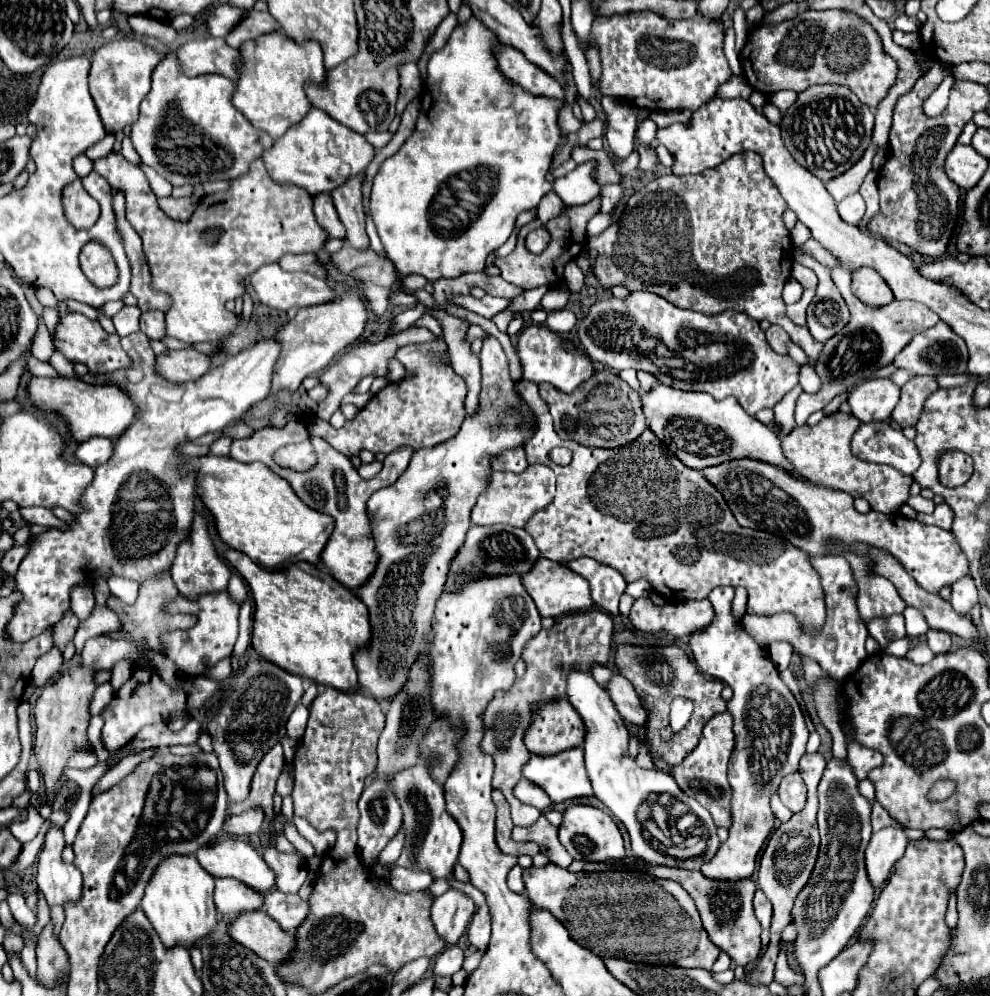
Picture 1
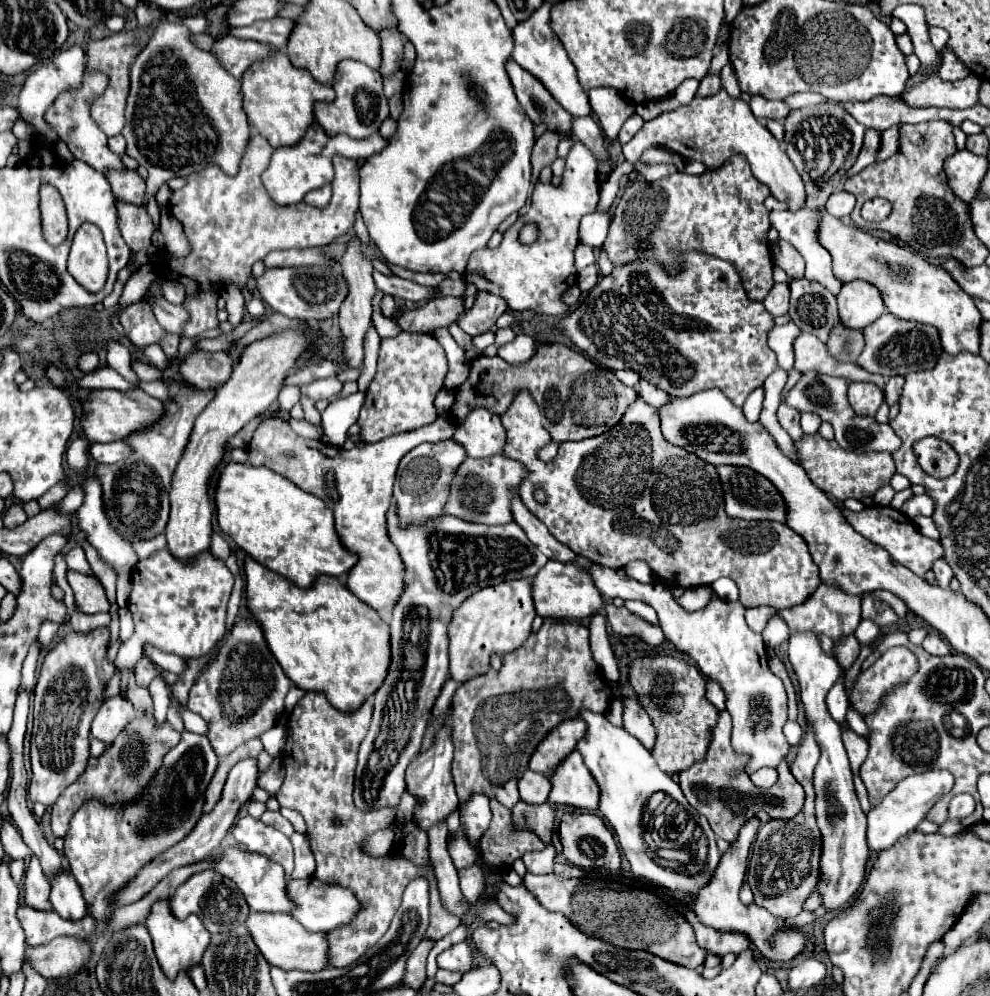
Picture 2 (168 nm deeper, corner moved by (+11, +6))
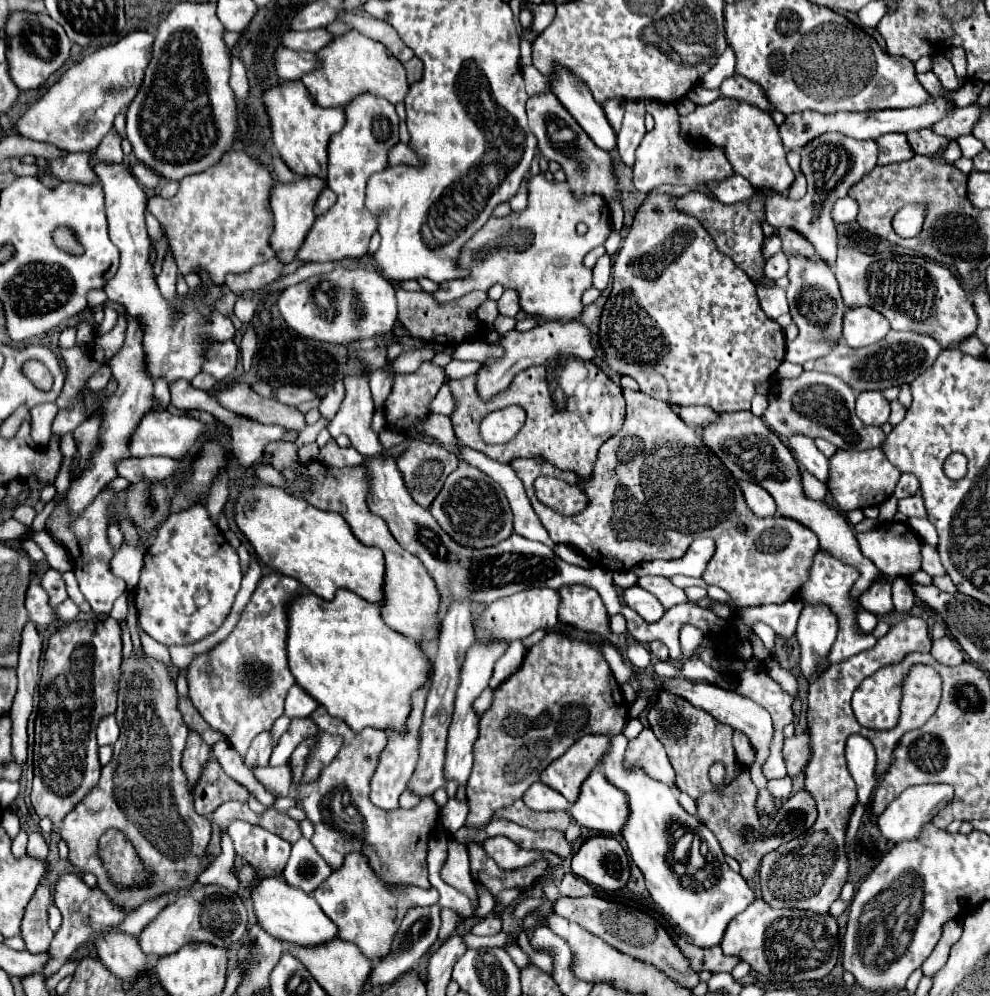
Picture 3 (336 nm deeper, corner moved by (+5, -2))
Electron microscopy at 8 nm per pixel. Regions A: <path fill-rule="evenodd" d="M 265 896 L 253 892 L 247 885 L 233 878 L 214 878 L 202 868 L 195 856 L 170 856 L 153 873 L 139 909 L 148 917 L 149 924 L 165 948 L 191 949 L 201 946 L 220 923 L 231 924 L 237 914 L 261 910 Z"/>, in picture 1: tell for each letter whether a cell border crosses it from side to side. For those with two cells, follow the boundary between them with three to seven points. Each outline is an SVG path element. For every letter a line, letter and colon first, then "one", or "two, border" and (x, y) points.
A: two, border (215, 878), (212, 899), (220, 922)

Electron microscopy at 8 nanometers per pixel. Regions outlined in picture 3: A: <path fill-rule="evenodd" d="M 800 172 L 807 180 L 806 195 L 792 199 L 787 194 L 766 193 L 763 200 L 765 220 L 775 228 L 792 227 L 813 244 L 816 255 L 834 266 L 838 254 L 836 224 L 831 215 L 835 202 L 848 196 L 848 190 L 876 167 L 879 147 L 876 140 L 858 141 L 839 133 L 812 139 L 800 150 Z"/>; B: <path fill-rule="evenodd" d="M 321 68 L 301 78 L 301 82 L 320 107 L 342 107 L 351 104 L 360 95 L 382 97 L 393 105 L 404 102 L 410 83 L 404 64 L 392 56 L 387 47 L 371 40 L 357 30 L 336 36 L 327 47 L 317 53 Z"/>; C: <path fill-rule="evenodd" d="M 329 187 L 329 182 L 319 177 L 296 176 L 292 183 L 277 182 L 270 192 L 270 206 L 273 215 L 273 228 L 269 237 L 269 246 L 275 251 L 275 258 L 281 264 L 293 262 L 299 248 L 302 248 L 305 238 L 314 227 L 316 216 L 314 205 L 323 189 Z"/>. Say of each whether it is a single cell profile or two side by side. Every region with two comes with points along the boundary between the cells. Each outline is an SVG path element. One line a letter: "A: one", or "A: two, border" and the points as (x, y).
A: one
B: one
C: one

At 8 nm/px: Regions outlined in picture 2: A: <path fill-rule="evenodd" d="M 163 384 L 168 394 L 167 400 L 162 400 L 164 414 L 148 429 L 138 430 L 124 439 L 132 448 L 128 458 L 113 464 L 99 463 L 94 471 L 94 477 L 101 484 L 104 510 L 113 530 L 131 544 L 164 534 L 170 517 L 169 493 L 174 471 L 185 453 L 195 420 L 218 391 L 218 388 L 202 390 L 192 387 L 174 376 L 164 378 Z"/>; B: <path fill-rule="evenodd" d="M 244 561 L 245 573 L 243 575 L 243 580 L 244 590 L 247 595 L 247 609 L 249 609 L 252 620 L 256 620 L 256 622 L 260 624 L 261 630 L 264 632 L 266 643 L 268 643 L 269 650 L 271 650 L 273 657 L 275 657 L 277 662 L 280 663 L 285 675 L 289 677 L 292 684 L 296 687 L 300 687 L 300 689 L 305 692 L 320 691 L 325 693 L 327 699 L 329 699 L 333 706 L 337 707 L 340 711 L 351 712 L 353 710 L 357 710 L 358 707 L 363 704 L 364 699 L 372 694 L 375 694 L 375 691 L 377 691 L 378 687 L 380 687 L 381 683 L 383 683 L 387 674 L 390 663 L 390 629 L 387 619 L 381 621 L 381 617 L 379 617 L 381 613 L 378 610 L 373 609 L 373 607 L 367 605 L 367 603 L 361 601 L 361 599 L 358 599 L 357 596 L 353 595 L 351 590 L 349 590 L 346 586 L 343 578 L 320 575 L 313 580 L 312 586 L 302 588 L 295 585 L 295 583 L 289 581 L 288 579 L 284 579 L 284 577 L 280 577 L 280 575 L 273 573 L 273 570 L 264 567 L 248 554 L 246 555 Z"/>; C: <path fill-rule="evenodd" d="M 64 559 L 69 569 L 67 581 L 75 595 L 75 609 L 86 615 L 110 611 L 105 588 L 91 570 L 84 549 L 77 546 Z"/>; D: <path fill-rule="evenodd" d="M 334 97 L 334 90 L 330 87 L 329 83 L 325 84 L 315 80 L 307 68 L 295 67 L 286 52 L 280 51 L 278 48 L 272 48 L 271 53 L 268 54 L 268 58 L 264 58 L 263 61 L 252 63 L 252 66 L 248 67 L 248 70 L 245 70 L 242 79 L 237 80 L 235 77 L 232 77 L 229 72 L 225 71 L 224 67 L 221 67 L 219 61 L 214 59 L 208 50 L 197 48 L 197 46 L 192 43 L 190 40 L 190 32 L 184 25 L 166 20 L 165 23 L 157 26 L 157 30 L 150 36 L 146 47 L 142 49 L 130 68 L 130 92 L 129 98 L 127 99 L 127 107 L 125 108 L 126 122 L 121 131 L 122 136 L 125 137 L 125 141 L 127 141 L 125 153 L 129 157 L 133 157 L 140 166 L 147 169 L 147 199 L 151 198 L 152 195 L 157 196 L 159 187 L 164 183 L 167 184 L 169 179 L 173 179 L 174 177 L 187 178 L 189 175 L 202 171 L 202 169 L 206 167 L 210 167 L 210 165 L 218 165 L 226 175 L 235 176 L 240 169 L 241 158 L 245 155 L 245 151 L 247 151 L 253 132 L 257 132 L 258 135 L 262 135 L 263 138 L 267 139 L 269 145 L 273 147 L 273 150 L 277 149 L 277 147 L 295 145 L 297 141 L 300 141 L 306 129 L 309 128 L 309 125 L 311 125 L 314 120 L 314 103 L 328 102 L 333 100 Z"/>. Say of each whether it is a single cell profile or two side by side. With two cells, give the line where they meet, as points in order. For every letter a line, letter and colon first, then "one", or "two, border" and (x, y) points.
A: one
B: one
C: two, border (68, 570), (71, 569), (94, 576)
D: two, border (240, 80), (239, 94), (241, 105), (253, 131)

